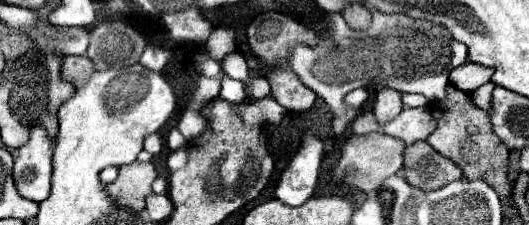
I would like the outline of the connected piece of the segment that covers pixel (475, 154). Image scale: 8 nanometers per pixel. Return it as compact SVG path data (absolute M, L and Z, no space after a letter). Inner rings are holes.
M453 84L447 86L447 96L445 100L437 100L431 102L427 106L431 110L433 120L437 122L437 128L433 130L433 134L427 138L427 142L443 156L451 158L455 164L461 166L463 176L467 180L477 180L483 178L487 184L491 184L497 194L501 196L503 204L513 204L511 202L511 182L507 178L507 162L509 162L509 150L505 148L505 144L495 136L495 132L491 130L491 120L489 114L481 108L477 108L471 100L471 96L459 88L455 88ZM467 126L479 126L477 134L471 134L467 130Z

